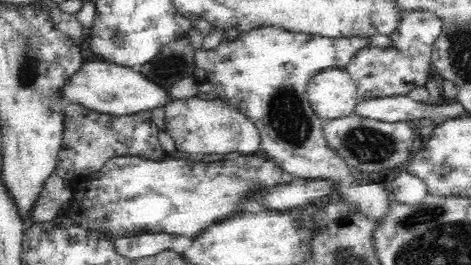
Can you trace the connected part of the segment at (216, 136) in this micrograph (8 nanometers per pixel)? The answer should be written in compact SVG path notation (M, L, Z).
M199 97L173 99L169 104L164 106L165 118L162 131L167 133L173 143L175 150L190 154L191 157L201 158L203 154L227 154L229 152L240 152L243 155L260 153L260 134L255 124L245 116L241 116L241 112L226 99L205 100Z

